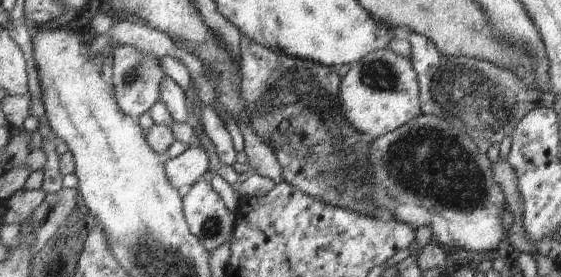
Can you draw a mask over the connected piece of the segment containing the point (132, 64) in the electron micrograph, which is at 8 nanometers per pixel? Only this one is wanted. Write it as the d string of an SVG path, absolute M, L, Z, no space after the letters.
M116 45L113 54L113 75L111 76L112 90L117 106L124 113L127 113L127 116L137 120L139 116L148 112L159 101L160 84L167 75L158 60L158 57L141 52L133 45Z

